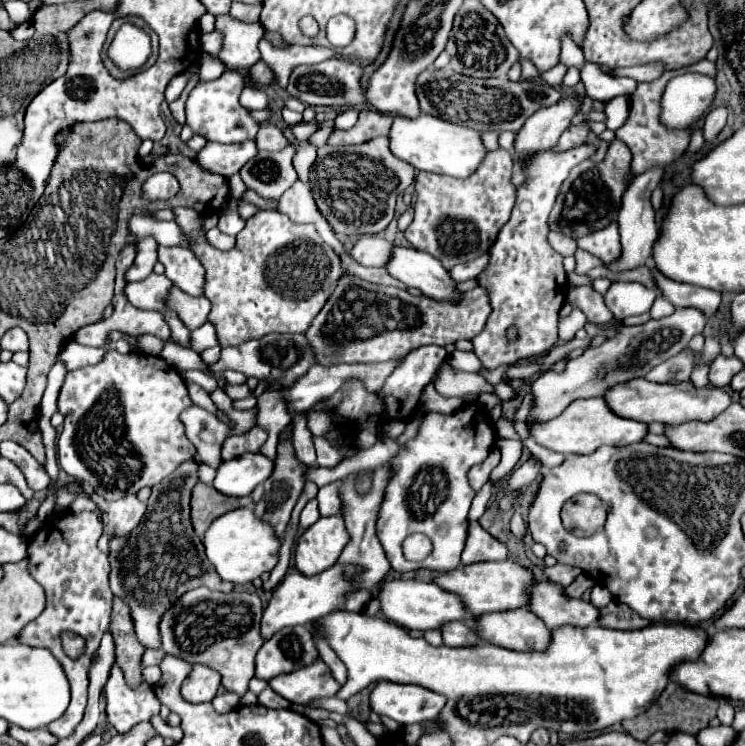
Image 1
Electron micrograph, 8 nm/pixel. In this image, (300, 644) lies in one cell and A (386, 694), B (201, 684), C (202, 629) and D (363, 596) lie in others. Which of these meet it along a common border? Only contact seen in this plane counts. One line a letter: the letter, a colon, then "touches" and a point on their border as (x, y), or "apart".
A: apart
B: apart
C: touches (255, 657)
D: apart

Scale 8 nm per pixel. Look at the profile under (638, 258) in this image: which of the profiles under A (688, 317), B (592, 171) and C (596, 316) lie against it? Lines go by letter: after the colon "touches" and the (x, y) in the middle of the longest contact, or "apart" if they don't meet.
A: apart
B: touches (621, 199)
C: apart

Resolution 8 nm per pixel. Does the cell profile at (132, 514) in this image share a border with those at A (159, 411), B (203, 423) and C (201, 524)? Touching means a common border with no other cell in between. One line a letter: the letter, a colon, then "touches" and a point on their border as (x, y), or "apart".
A: touches (122, 497)
B: apart
C: apart

